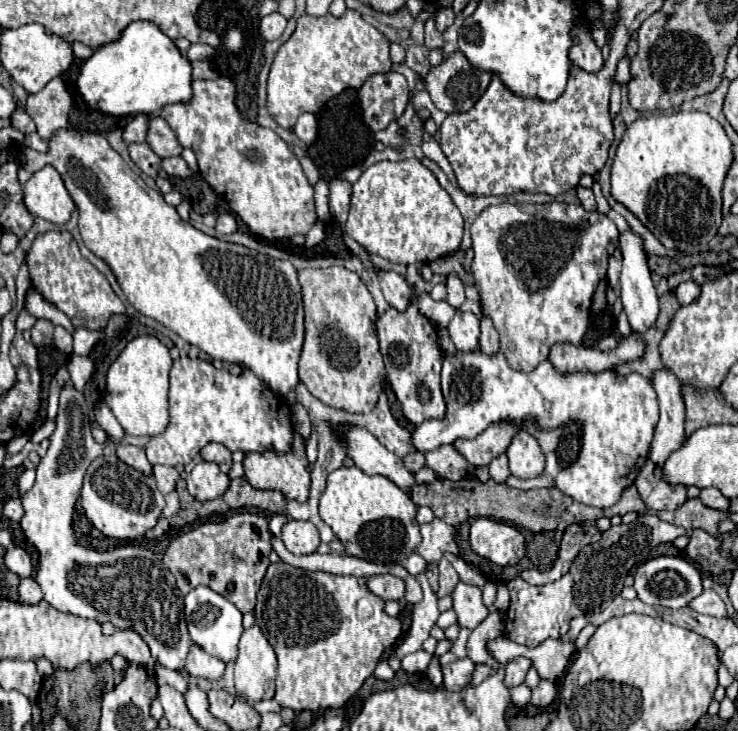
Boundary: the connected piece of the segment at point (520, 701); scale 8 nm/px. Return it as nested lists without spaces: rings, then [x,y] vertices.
[[[528,685],[512,687],[510,689],[510,695],[512,695],[512,703],[518,705],[518,707],[524,707],[524,705],[530,703],[530,687]]]

